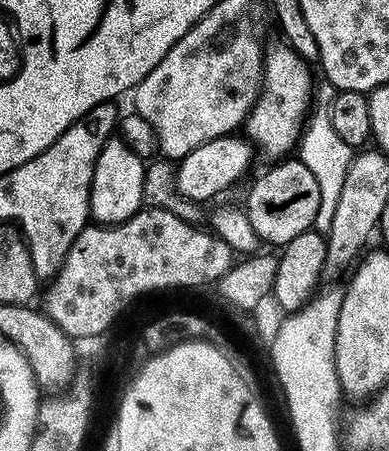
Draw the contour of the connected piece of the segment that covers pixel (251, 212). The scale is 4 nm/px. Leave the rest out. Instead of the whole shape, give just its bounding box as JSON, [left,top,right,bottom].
[245,156,321,248]

